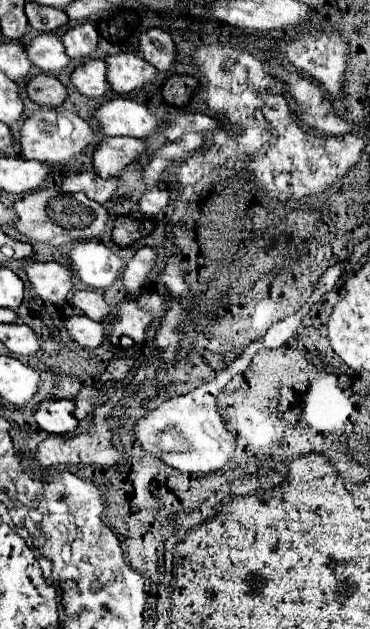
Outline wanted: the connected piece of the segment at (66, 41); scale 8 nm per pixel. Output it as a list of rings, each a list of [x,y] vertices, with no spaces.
[[[88,21],[68,29],[60,37],[60,41],[62,41],[62,45],[64,45],[70,59],[86,59],[96,49],[98,39],[100,39],[100,35],[98,35],[96,27]]]

